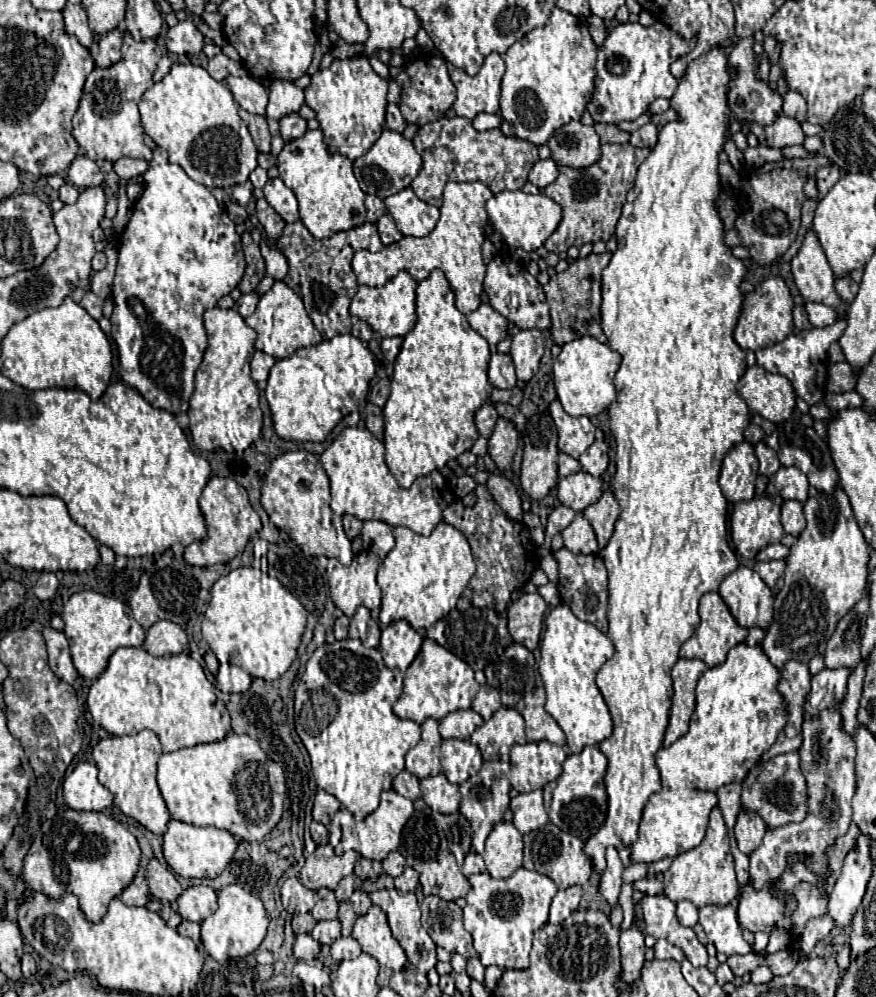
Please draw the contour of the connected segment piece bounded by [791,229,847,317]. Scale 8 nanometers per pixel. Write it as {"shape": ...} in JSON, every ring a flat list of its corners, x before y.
{"shape":[[809,229,799,253,791,261,795,285,805,301,829,305,839,317,845,315,847,303,835,291,835,275,819,245,817,235]]}

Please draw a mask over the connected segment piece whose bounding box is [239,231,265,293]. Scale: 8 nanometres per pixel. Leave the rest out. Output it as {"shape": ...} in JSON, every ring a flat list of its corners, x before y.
{"shape":[[247,231,243,233,241,243,243,243,245,259,247,259,247,269,245,269,245,275,239,283,239,291,241,293,251,293,251,291,255,291,257,283,265,277,265,263,263,263,263,257,259,253,259,247,253,243,253,239]]}

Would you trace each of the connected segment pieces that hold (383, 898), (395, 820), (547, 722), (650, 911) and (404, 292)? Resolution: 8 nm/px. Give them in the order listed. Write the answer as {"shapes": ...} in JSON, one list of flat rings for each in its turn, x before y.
{"shapes":[[[383,889,383,891,375,891,371,893,371,901,373,905,381,907,389,919,389,927,393,931,393,937,399,941,399,945,403,947,407,959,421,971,421,973,427,973,429,969,435,967,437,963,437,955,435,955,435,943,431,941,431,937,421,929,421,909,419,909,419,903,415,893,405,893,405,895,399,895,395,889]],[[393,789,383,791,379,807,362,821,357,821,349,811,343,807,340,808,335,817,340,819,341,828,329,827,329,843,333,846,336,855,342,855,343,848,345,851,354,850,365,859,383,861,391,851,399,847,403,825,409,821,411,815,413,815,413,801,395,793]],[[535,687,515,707,525,719,527,741,549,741,549,743,563,747,565,745,565,733,555,723,555,719,543,709,543,705,545,705,545,689]],[[665,895,655,897,643,897,641,899,643,917,645,917,645,931,647,935,653,935,655,939,663,937,669,943,681,947,691,961,693,967,705,967,707,965,707,949,699,943,693,929,683,927,675,917,675,903,667,899]],[[401,271,395,279,387,281,383,287,367,287,359,285,359,291,355,293,349,313,363,319,365,323,371,325,373,331,377,331,381,337,403,337,415,327,415,287,417,281]]]}

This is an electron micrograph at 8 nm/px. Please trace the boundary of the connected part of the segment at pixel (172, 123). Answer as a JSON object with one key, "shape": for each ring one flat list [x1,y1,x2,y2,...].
{"shape":[[191,63,173,65,139,101,145,133,159,147,167,149,171,163,181,165,191,179,197,179,197,183,209,189,241,185,257,167,259,151,237,111,239,105,231,91,203,67]]}

